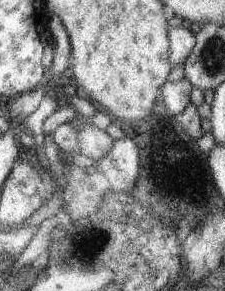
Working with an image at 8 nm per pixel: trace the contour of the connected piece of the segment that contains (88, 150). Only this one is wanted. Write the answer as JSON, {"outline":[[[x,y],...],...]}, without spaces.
{"outline":[[[87,119],[78,120],[76,129],[79,131],[81,154],[92,161],[102,160],[112,150],[115,141],[102,129],[98,129]]]}

